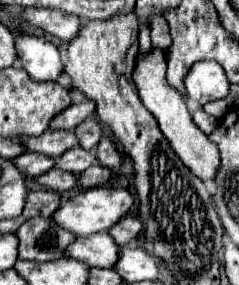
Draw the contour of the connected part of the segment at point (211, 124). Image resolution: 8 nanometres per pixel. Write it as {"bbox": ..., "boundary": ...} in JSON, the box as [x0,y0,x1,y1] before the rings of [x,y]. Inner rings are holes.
{"bbox":[192,108,218,134],"boundary":[[[200,108],[194,112],[194,116],[192,116],[192,118],[196,120],[196,126],[198,126],[200,130],[204,130],[204,134],[210,134],[210,132],[218,126],[218,120],[216,120],[214,116],[204,114]]]}

